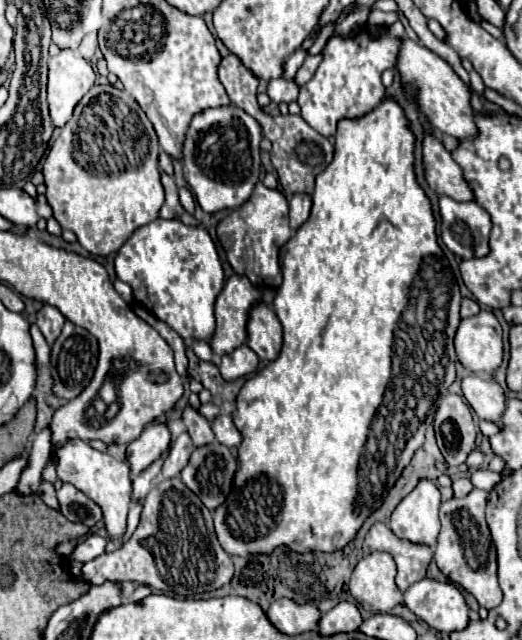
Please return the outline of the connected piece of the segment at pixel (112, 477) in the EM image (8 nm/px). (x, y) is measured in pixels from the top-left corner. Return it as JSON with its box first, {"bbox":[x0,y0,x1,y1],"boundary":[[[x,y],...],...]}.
{"bbox":[54,439,132,537],"boundary":[[[68,439],[62,447],[54,451],[58,459],[56,473],[58,479],[64,483],[72,483],[78,491],[98,503],[104,511],[104,523],[110,537],[120,537],[126,531],[126,515],[130,509],[130,495],[132,495],[132,481],[130,481],[130,467],[126,461],[118,461],[108,453],[92,449],[82,439]]]}

